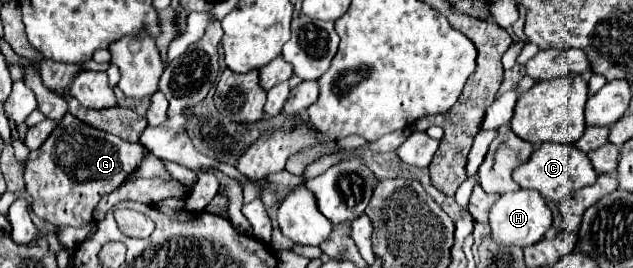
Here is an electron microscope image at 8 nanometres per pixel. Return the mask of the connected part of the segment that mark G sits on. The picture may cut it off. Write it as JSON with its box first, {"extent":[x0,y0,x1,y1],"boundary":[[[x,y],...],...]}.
{"extent":[25,113,147,227],"boundary":[[[67,113],[41,149],[31,151],[25,167],[27,193],[33,197],[31,211],[55,227],[81,227],[93,219],[93,209],[105,193],[117,189],[131,173],[141,167],[147,151],[139,143],[127,143],[111,133],[85,125]]]}

